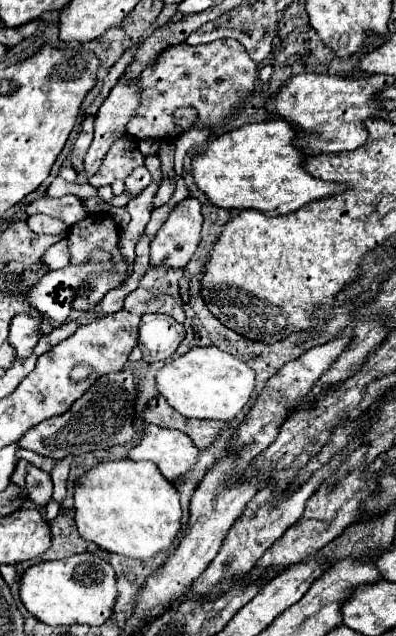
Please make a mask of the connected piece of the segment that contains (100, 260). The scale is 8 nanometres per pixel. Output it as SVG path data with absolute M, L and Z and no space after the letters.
M97 251L97 255L93 255L93 263L87 263L85 267L67 265L59 271L47 273L33 287L29 287L25 299L45 319L65 323L71 313L71 301L77 287L81 285L81 279L89 279L89 275L111 267L111 257L103 251Z

